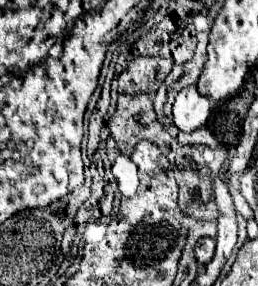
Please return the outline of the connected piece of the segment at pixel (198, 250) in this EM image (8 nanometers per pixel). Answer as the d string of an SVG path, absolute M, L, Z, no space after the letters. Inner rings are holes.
M201 238L197 242L197 246L195 246L195 258L197 258L197 262L207 264L207 262L211 262L213 254L215 254L215 240L213 238Z

